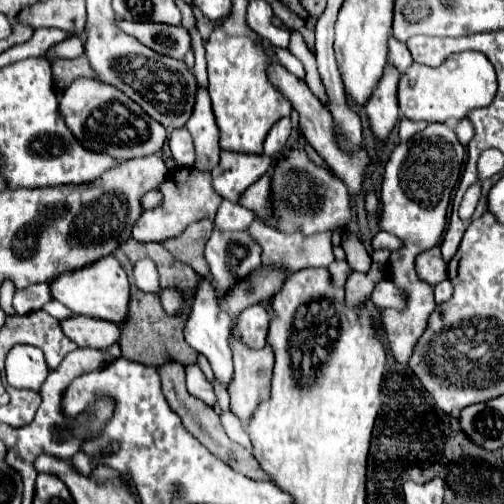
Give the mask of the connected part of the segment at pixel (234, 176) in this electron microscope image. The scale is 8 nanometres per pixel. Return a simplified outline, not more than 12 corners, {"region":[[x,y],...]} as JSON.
{"region":[[221,152],[215,192],[239,202],[243,190],[271,166],[271,158]]}

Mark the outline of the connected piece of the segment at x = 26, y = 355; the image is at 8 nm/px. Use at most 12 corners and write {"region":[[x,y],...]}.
{"region":[[17,344],[7,354],[7,382],[39,390],[43,352]]}

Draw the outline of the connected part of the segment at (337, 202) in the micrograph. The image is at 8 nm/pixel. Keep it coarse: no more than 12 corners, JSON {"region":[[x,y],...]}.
{"region":[[301,138],[271,170],[271,226],[345,228],[347,186],[307,158]]}

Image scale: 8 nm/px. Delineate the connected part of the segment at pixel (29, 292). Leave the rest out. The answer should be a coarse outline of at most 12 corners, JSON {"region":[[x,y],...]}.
{"region":[[49,284],[15,290],[14,315],[35,312],[51,300]]}

